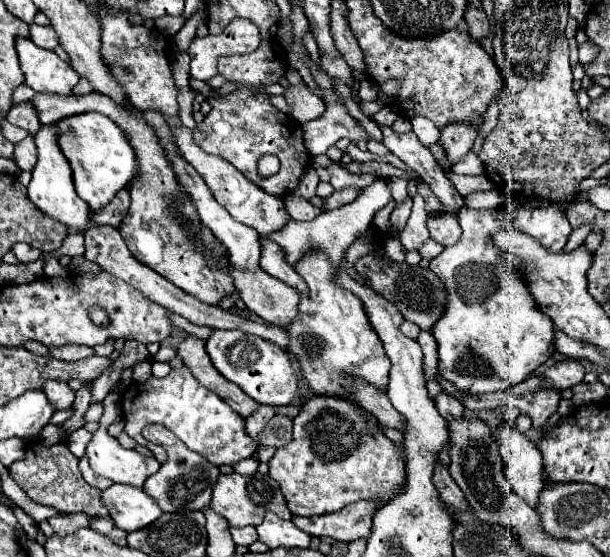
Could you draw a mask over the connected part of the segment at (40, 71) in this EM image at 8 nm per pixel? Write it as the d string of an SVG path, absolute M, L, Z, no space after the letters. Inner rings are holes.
M26 38L16 40L16 50L26 84L34 92L72 94L72 88L78 84L80 76L54 50L40 48Z

